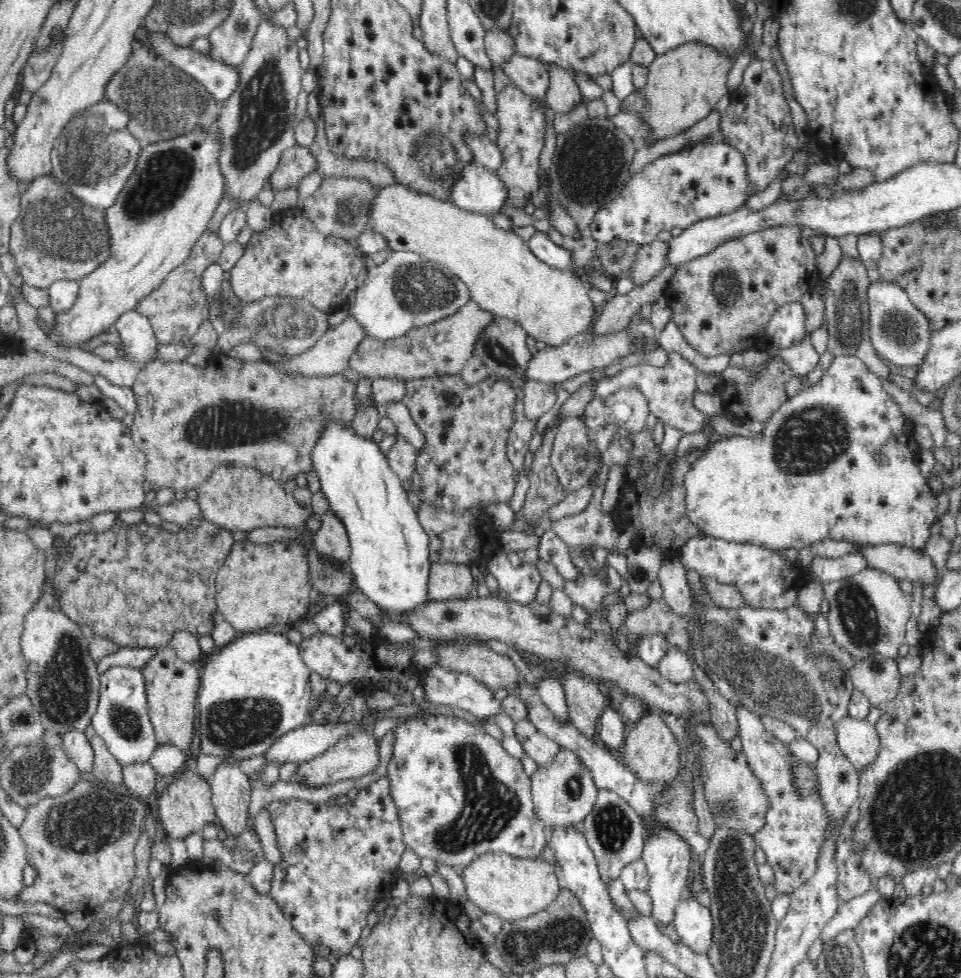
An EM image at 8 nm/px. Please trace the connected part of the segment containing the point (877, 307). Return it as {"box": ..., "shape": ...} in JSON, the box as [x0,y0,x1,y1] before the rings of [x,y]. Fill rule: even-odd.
{"box":[865,278,933,374],"shape":[[[882,278],[871,283],[865,296],[869,310],[867,338],[874,353],[882,362],[886,362],[889,370],[914,370],[914,374],[918,374],[920,366],[926,361],[933,332],[927,315],[913,305],[903,287],[886,282]]]}

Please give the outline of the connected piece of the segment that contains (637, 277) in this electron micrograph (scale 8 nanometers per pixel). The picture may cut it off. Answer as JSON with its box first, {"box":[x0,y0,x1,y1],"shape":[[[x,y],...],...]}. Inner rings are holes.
{"box":[628,238,668,286],"shape":[[[658,238],[650,244],[640,246],[637,262],[630,270],[628,277],[631,277],[635,286],[650,282],[660,270],[664,269],[668,262],[667,242],[660,241]]]}

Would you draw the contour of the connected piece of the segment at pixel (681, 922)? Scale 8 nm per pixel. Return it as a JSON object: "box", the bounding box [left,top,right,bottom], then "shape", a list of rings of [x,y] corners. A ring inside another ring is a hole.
{"box":[672,897,713,956],"shape":[[[683,897],[674,910],[672,924],[680,942],[696,954],[706,956],[713,948],[713,918],[709,908],[695,898]]]}

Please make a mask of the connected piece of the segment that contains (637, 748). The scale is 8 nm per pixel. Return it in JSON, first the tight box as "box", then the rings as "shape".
{"box":[622,709,680,782],"shape":[[[645,709],[638,722],[628,727],[625,736],[624,750],[622,750],[624,764],[634,772],[638,778],[646,782],[662,782],[679,774],[680,746],[672,730],[664,723],[662,714],[653,709]]]}

